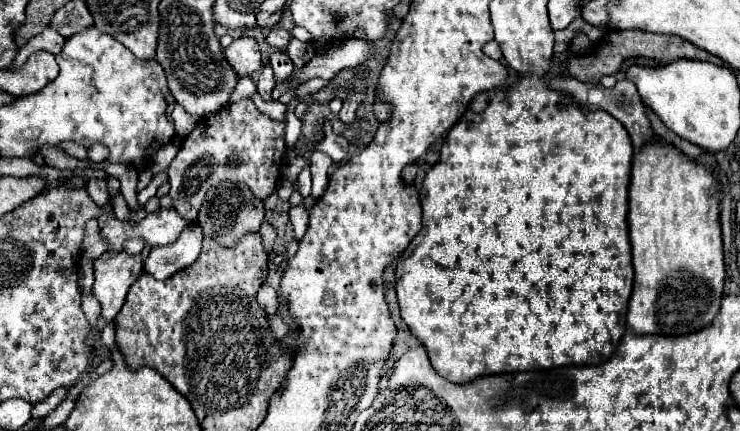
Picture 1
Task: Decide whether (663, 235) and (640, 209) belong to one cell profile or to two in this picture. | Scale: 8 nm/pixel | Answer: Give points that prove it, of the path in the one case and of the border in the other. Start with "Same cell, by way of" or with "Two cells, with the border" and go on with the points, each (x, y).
Same cell, by way of (658, 215)

